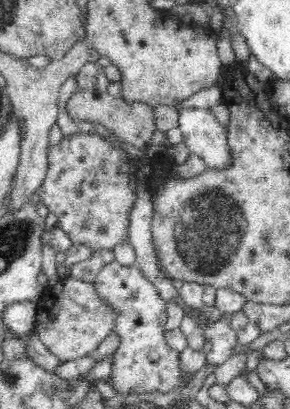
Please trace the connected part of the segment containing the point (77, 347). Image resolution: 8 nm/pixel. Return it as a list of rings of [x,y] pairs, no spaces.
[[[72,276],[44,290],[38,307],[35,332],[46,348],[63,362],[92,354],[116,330],[122,313],[96,291],[93,282]]]

